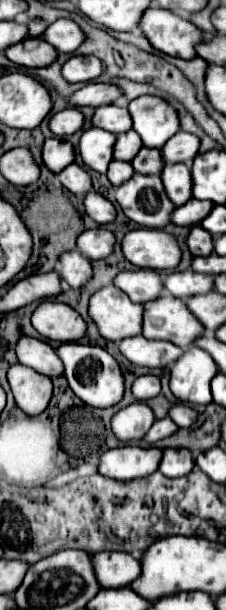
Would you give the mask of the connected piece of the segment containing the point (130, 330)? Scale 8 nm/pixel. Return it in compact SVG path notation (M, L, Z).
M114 284L94 292L88 312L106 340L118 342L142 332L142 304L130 302Z

